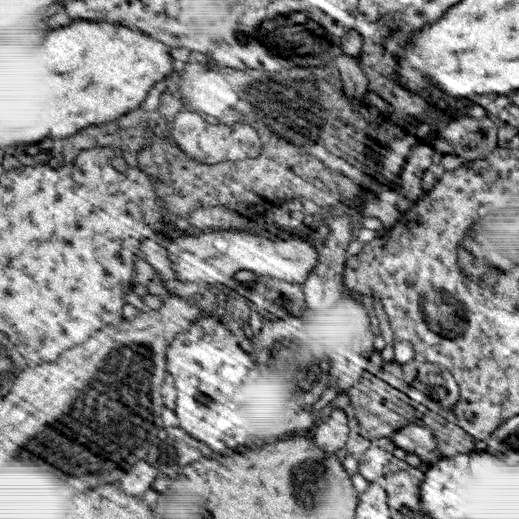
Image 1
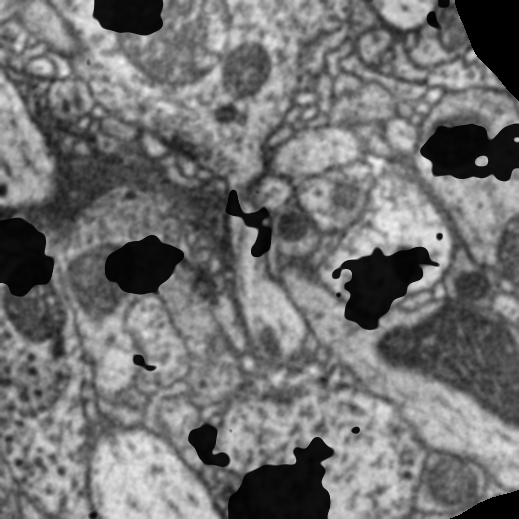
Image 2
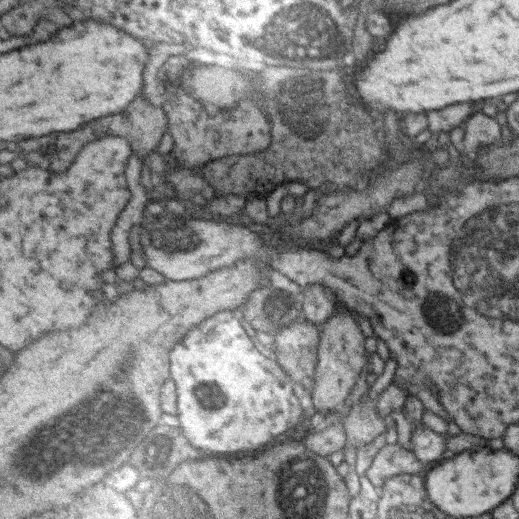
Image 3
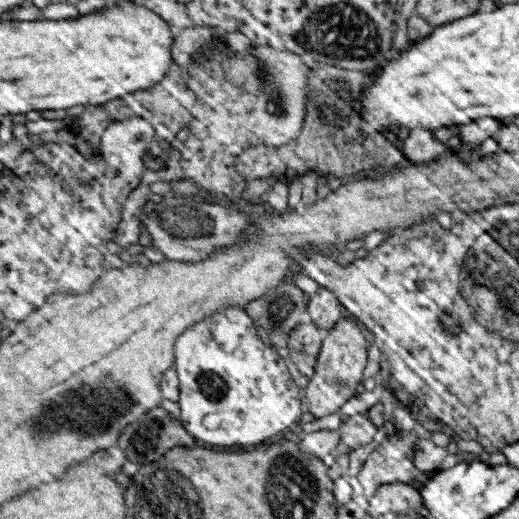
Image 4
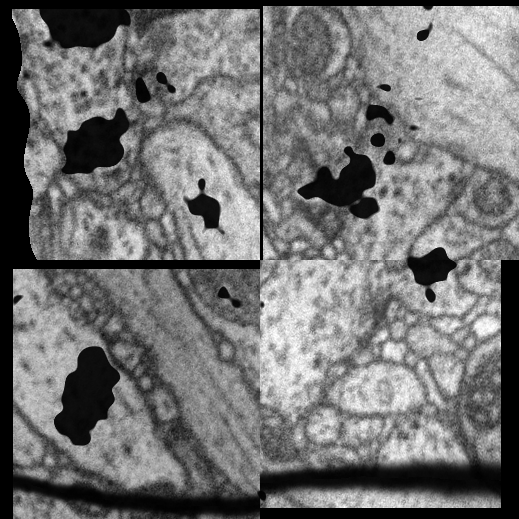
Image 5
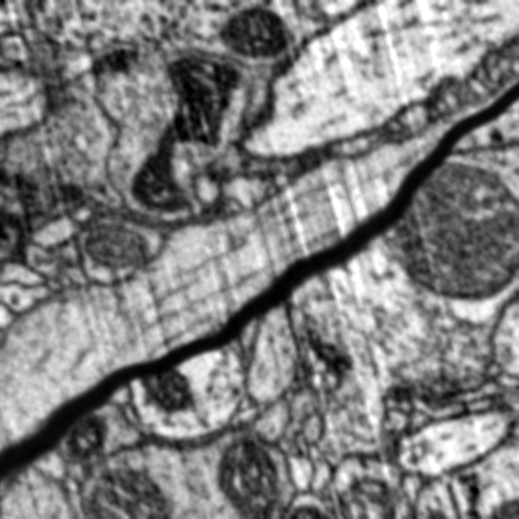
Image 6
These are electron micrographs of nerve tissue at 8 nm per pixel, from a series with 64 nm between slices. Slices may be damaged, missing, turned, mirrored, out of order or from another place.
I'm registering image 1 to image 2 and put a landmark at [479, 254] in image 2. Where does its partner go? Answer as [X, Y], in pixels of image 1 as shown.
[194, 473]

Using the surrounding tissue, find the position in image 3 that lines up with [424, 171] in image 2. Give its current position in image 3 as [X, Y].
[284, 445]

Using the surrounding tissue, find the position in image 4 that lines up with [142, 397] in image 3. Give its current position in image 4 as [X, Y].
[142, 377]

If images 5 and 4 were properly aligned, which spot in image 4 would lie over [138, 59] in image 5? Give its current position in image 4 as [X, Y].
[233, 45]

